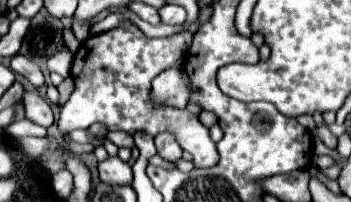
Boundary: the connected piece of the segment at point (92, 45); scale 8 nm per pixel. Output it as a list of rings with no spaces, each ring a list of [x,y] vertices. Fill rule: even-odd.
[[[123,20],[113,30],[89,36],[89,40],[85,40],[75,54],[75,62],[71,68],[75,90],[61,106],[61,116],[57,124],[59,134],[67,134],[75,128],[89,128],[93,122],[101,122],[109,130],[125,130],[129,134],[133,134],[135,130],[145,130],[155,136],[163,130],[171,130],[181,148],[193,154],[195,168],[215,166],[219,162],[215,142],[209,138],[209,130],[199,124],[197,116],[177,108],[155,110],[149,98],[151,80],[159,72],[183,62],[183,54],[187,52],[187,46],[191,44],[197,28],[197,22],[193,22],[183,34],[169,38],[147,38],[133,22]]]

